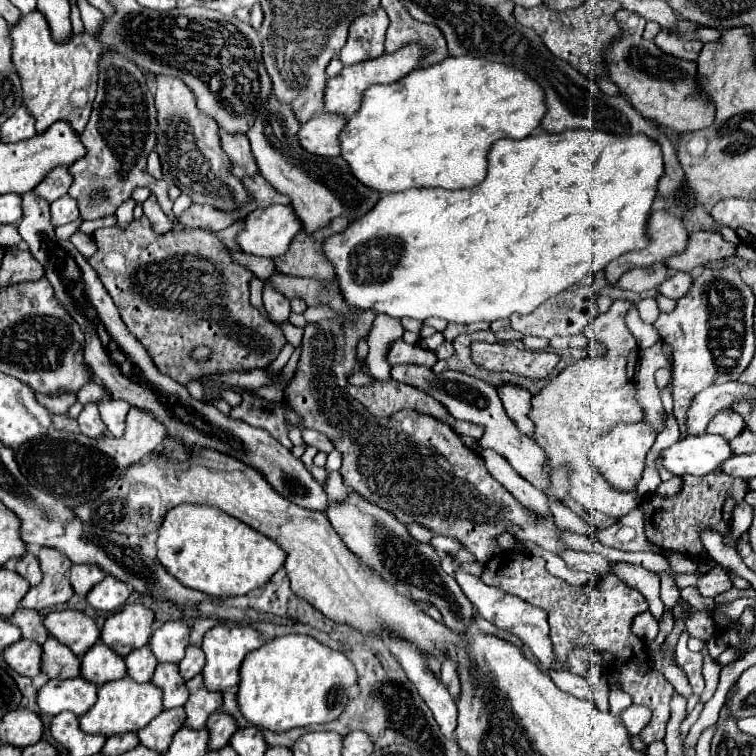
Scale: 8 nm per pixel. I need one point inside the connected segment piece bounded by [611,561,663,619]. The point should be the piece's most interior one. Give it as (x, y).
(635, 576)

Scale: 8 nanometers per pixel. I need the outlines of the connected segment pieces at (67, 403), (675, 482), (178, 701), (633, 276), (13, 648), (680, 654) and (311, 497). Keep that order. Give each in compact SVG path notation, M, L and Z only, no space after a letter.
M35 393L37 401L41 405L45 405L45 409L49 409L51 415L59 415L59 413L67 413L67 409L77 401L75 399L75 393L65 393L63 397L49 397L49 395L41 395L41 393Z
M673 477L673 479L669 479L669 481L663 481L663 483L659 485L657 493L661 493L661 495L675 495L675 493L679 491L679 487L681 487L681 479L679 479L679 477Z
M159 663L151 683L163 691L163 709L173 709L173 707L185 705L189 691L185 687L183 677L179 675L177 665L161 665Z
M657 263L657 265L649 265L649 267L629 269L629 273L621 275L621 279L617 281L615 287L641 293L641 291L647 291L647 289L655 289L667 277L669 277L669 267L663 265L663 263Z
M21 639L1 651L3 661L19 675L35 677L41 673L41 647L35 641Z
M683 631L679 641L677 641L677 663L681 665L681 669L687 673L689 677L689 683L693 687L693 693L697 697L701 697L703 689L705 689L705 683L703 683L703 675L701 675L701 653L691 653L687 649L687 639L689 639L689 633Z
M25 193L25 197L21 199L23 199L23 219L19 223L19 233L27 243L29 251L45 267L45 277L51 283L57 301L81 327L85 335L83 349L85 363L107 385L115 399L125 399L135 407L149 409L159 421L167 425L169 435L181 437L183 441L191 441L193 445L199 447L223 451L259 469L269 479L273 489L277 489L277 493L281 493L295 505L315 511L327 511L329 499L325 489L313 479L303 461L293 457L291 451L277 443L265 429L257 429L247 423L225 417L213 405L193 399L187 393L185 385L179 385L171 377L165 377L163 373L157 373L157 369L153 369L149 353L145 353L145 349L141 349L141 343L129 333L129 329L125 329L125 323L121 321L119 311L113 299L109 297L107 289L99 281L97 271L73 247L71 241L59 239L55 235L49 203L37 197L35 193Z

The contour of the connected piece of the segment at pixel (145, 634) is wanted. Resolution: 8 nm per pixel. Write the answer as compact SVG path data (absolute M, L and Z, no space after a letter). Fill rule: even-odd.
M139 603L125 605L121 611L111 613L103 623L101 643L105 643L117 655L127 657L131 651L147 645L151 637L151 625L153 625L151 609Z

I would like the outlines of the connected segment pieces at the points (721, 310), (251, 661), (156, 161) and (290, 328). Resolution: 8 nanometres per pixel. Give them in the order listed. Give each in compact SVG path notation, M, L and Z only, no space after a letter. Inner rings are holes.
M737 267L703 269L695 277L693 289L677 301L677 309L661 313L653 327L661 339L673 347L673 415L681 427L681 439L689 437L685 431L687 409L701 389L721 385L727 377L739 377L755 355L753 335L753 307L755 301L741 301L741 283Z
M283 635L275 637L267 645L253 653L247 653L239 671L239 691L237 705L241 715L259 729L269 729L275 733L285 733L293 727L307 727L315 723L329 723L341 715L347 705L347 689L355 685L357 673L353 663L339 651L333 651L309 635Z
M152 151L148 156L147 171L155 179L162 179L163 177L159 155L155 151Z
M287 322L283 324L276 324L281 331L283 331L283 335L285 335L285 339L289 341L289 343L293 343L295 347L301 343L301 337L303 337L303 329L301 327L295 327L293 323Z

